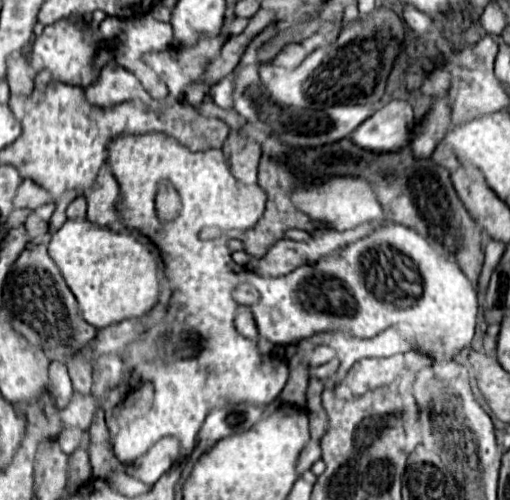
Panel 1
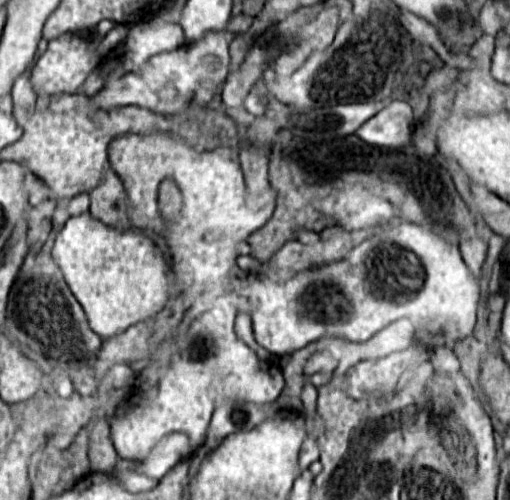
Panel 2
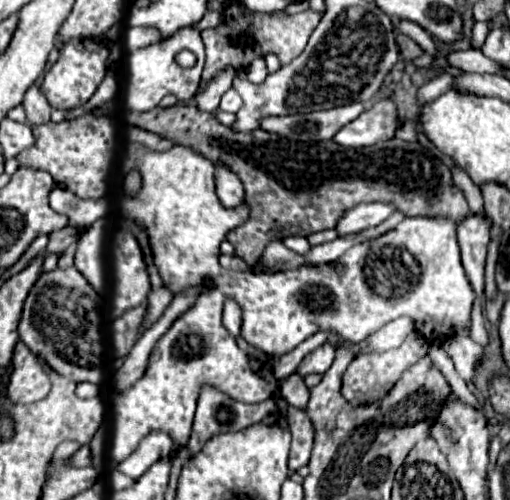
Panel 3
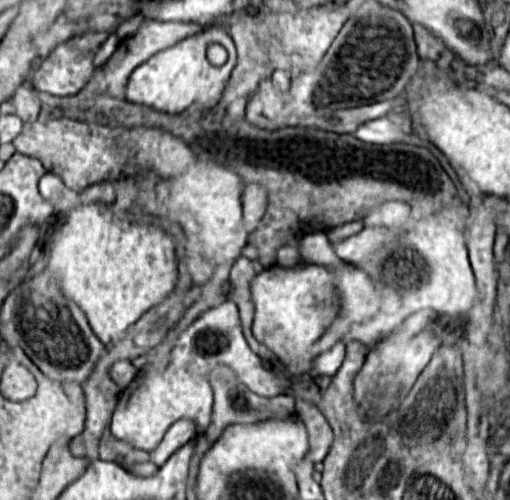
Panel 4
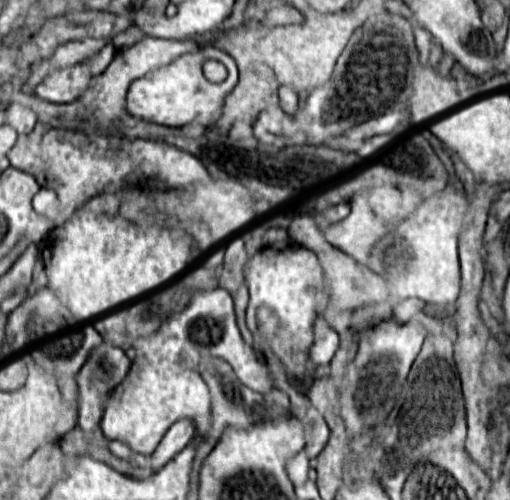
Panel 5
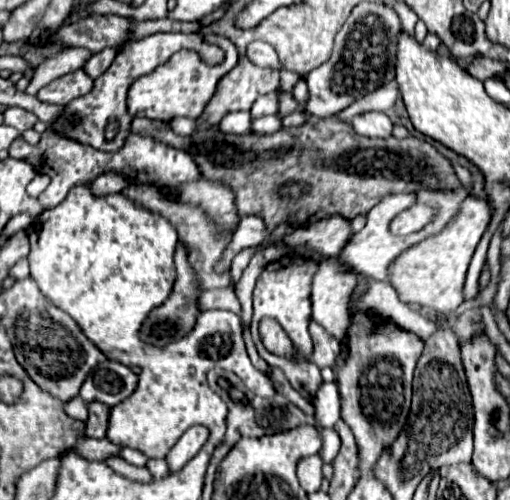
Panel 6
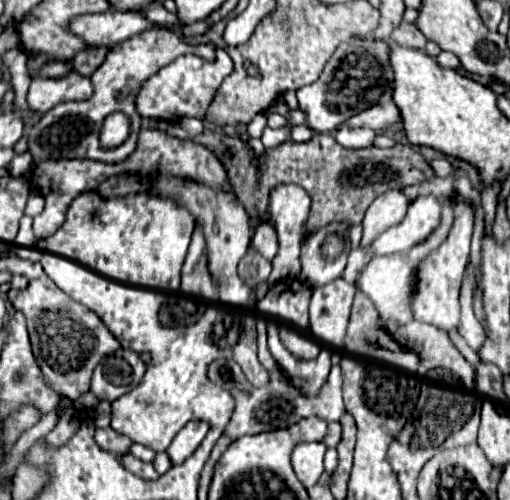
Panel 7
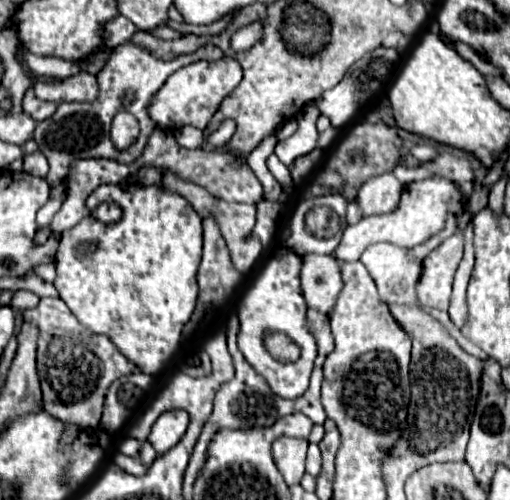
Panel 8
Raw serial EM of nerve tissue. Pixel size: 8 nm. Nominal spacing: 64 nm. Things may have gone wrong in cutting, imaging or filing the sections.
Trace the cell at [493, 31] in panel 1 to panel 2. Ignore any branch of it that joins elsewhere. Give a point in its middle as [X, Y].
[495, 17]

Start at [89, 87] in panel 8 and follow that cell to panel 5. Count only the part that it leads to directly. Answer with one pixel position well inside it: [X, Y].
[63, 85]

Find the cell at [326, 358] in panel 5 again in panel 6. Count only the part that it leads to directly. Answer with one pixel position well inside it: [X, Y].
[326, 349]

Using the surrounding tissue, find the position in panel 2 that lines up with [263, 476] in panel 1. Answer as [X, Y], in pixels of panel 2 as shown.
[265, 474]

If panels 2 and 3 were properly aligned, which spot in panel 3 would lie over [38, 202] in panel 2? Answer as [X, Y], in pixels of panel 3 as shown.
[59, 206]

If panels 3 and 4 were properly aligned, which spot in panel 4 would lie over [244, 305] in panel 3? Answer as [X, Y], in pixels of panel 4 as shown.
[256, 307]

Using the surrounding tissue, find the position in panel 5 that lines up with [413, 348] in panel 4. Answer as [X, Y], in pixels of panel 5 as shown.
[403, 337]

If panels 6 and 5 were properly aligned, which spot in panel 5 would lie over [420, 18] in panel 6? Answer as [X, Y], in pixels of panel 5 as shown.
[434, 35]

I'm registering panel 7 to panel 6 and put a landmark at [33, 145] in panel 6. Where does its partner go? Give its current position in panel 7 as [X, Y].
[23, 161]

